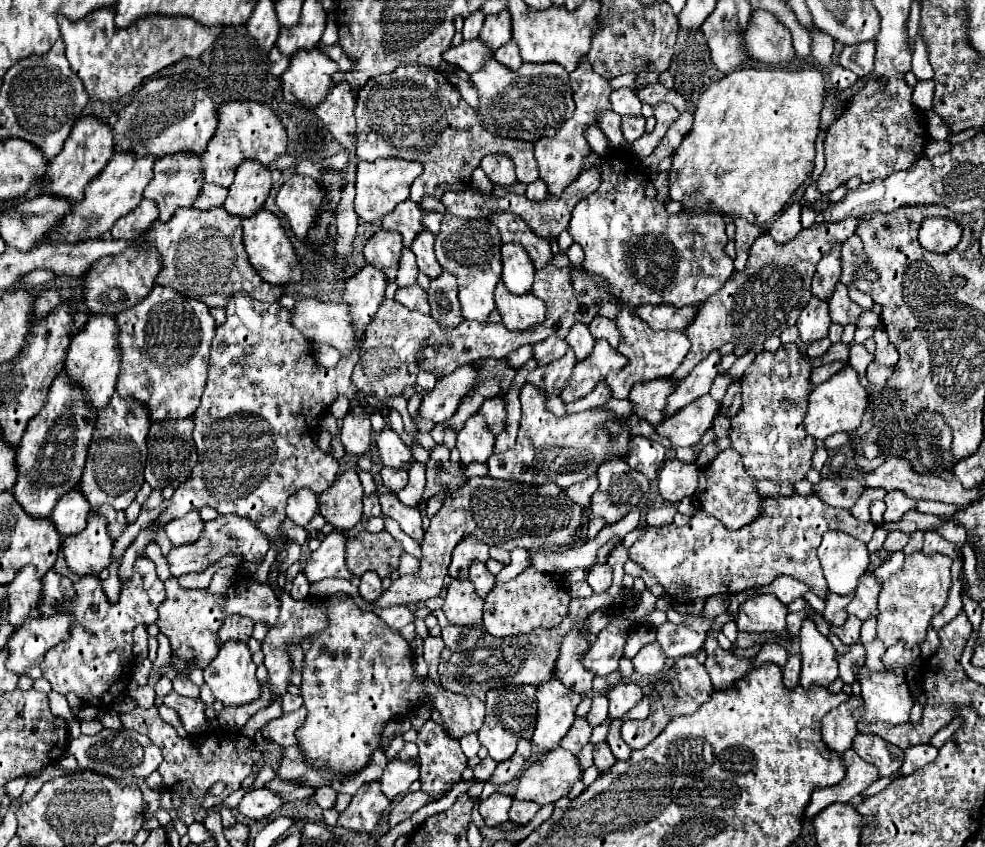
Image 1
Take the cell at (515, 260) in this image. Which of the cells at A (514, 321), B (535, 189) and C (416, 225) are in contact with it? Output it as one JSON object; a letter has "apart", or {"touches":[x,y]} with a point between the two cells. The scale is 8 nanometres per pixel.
{"A":{"touches":[512,292]},"B":"apart","C":"apart"}

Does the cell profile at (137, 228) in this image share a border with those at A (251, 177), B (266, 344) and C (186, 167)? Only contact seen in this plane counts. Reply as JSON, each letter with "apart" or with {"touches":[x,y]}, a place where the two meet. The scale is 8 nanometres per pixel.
{"A":"apart","B":"apart","C":{"touches":[156,205]}}

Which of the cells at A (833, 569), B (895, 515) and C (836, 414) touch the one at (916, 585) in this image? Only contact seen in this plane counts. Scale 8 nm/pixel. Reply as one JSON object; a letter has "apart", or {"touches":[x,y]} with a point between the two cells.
{"A":"apart","B":"apart","C":"apart"}

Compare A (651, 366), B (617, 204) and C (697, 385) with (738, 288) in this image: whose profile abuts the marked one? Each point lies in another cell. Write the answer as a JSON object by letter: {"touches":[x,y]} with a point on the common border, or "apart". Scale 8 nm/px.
{"A":{"touches":[686,354]},"B":{"touches":[717,291]},"C":{"touches":[698,362]}}

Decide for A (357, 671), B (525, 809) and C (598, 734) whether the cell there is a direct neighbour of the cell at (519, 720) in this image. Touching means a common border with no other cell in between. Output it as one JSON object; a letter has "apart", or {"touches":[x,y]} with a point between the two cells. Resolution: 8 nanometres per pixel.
{"A":{"touches":[484,716]},"B":"apart","C":"apart"}

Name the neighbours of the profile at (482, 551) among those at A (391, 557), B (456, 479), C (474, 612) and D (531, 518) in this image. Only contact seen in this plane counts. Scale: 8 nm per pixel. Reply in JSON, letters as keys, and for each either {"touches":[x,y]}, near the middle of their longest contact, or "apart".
{"A":"apart","B":"apart","C":{"touches":[460,577]},"D":{"touches":[460,540]}}

